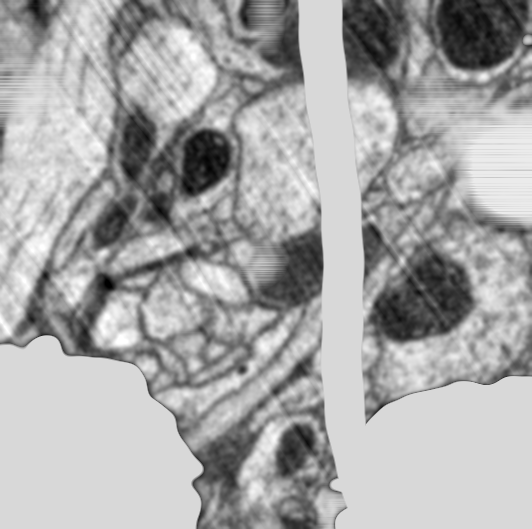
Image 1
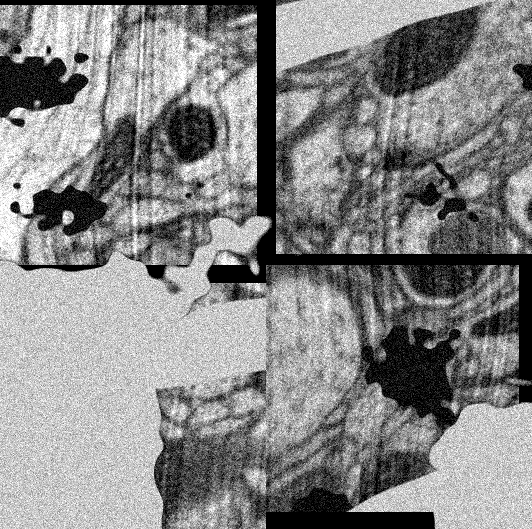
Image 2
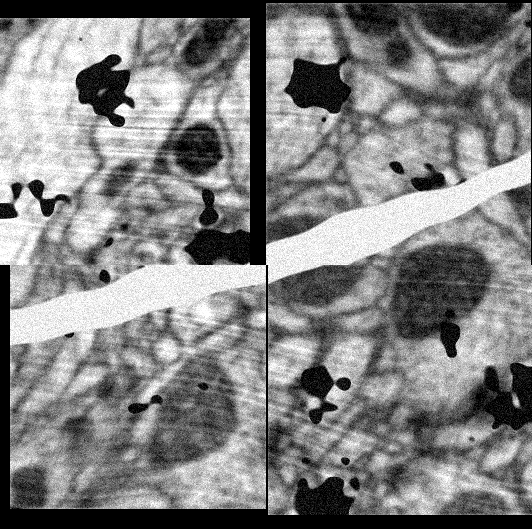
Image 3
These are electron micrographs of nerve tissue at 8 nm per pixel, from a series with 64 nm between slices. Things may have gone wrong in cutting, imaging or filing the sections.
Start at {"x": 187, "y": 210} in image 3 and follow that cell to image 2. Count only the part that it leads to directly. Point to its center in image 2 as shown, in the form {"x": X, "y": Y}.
{"x": 144, "y": 214}

